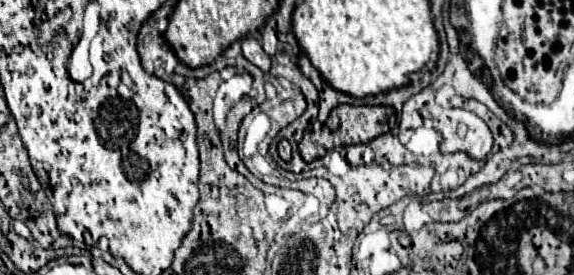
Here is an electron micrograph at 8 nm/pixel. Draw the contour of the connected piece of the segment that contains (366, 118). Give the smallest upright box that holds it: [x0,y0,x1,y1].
[326,106,396,146]

